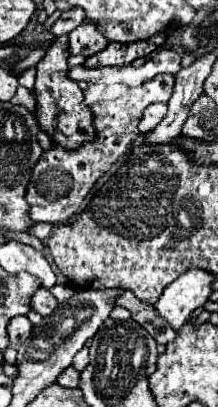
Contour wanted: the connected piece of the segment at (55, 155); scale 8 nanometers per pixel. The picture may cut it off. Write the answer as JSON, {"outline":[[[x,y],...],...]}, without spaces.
{"outline":[[[159,75],[139,87],[125,85],[91,85],[85,91],[85,103],[91,107],[95,115],[95,131],[97,137],[91,143],[85,143],[77,151],[65,151],[53,145],[47,153],[41,155],[39,165],[33,167],[31,183],[27,187],[27,203],[31,205],[31,219],[35,223],[65,223],[73,215],[81,211],[81,203],[87,193],[93,189],[95,181],[103,177],[103,173],[119,161],[131,147],[131,143],[139,137],[139,119],[143,109],[157,101],[169,101],[173,93],[175,77]]]}

